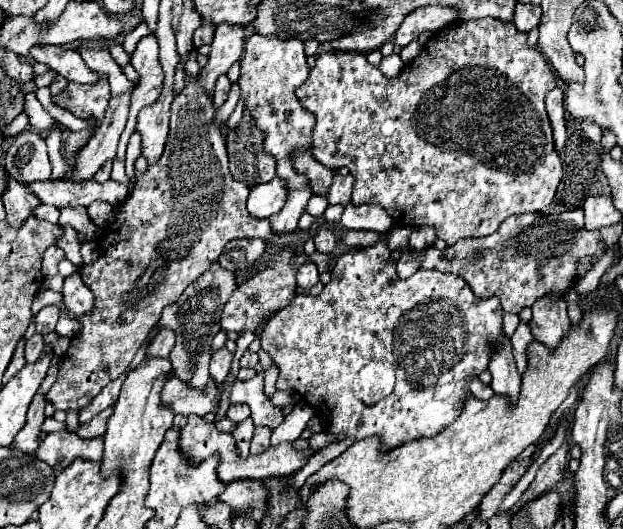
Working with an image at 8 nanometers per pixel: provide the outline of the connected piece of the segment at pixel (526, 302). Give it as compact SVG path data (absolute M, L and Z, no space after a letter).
M567 210L557 214L521 214L509 216L495 234L487 238L465 238L457 240L453 246L445 250L437 250L433 246L425 250L415 250L409 246L409 226L395 226L387 234L371 232L371 230L343 230L339 240L347 248L369 248L377 242L385 240L389 250L399 250L403 254L413 254L421 262L421 270L439 270L453 272L463 276L463 280L471 286L473 294L479 298L497 296L505 312L519 314L525 306L533 306L545 294L561 294L565 296L573 282L577 280L577 266L581 258L591 256L593 264L601 260L605 254L605 244L601 242L601 234L597 230L585 230L583 210Z

